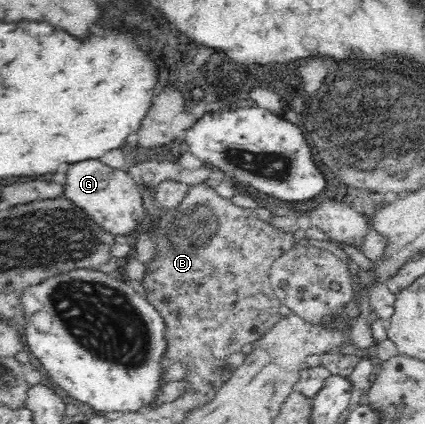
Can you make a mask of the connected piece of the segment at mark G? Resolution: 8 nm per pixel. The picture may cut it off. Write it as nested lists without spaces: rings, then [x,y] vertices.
[[[97,158],[79,159],[65,172],[65,184],[61,185],[62,198],[69,199],[82,208],[105,230],[115,235],[130,234],[145,214],[141,192],[127,170],[114,169]]]

